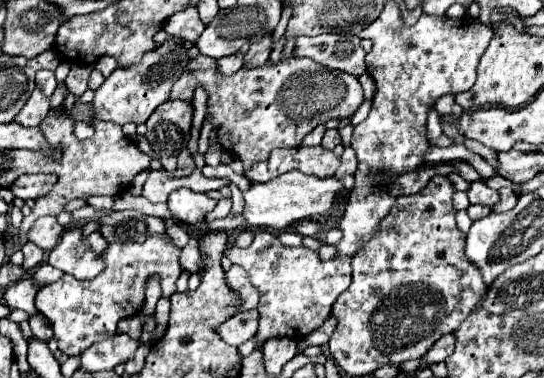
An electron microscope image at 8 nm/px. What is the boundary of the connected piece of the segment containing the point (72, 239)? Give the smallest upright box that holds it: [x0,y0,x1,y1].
[48,228,104,280]

